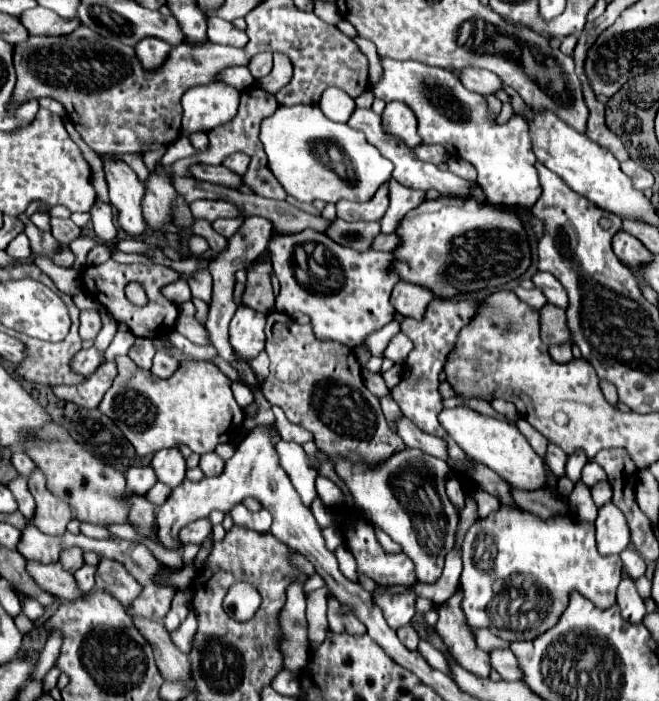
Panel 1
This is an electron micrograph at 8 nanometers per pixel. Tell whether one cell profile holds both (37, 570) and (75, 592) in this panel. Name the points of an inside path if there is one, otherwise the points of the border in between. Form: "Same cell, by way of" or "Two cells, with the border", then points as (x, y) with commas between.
Same cell, by way of (64, 590)

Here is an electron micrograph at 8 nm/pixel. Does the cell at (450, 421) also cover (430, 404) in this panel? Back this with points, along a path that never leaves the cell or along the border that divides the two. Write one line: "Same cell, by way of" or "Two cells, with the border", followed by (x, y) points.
Two cells, with the border (444, 409), (439, 413), (439, 423), (441, 424), (441, 427), (443, 427), (443, 429), (447, 432), (447, 435), (470, 457), (470, 461)

